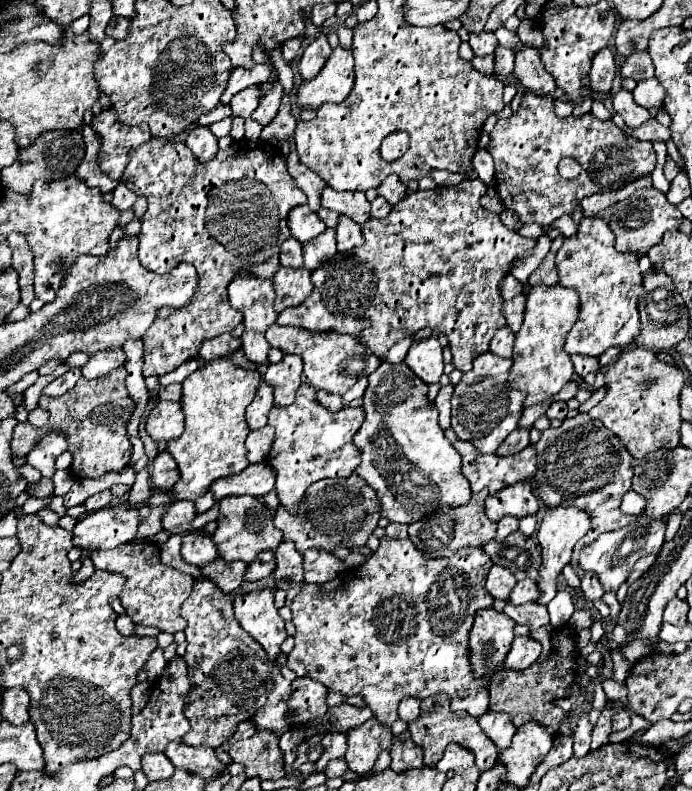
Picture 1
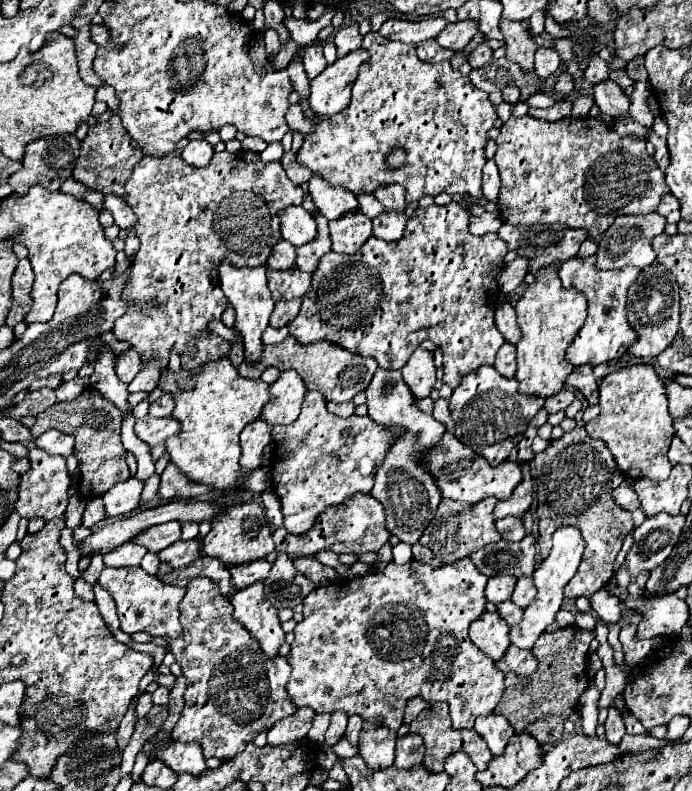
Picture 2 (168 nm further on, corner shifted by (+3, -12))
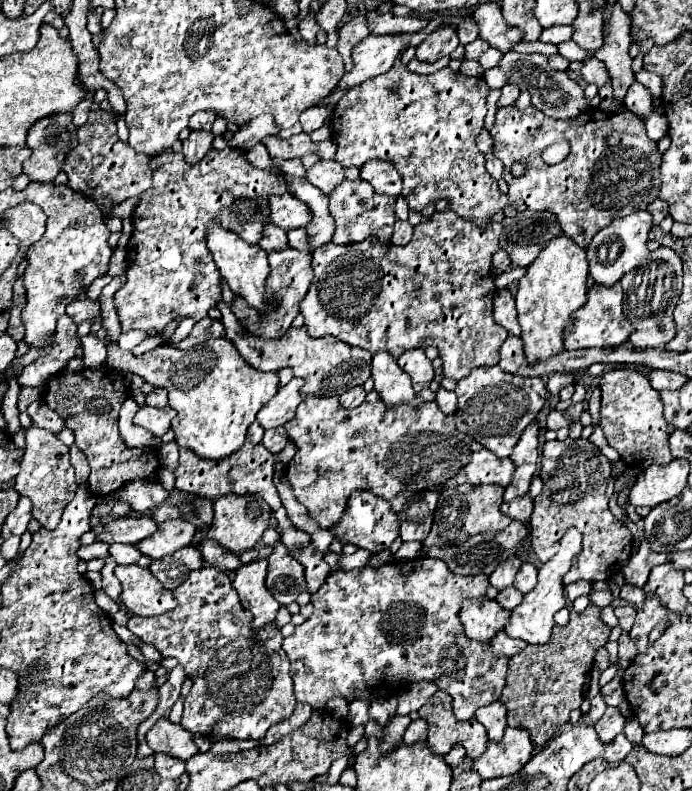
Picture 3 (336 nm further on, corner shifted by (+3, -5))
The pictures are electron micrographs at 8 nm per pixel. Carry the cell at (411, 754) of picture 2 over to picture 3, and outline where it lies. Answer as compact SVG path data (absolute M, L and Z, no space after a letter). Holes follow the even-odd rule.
M414 720L414 722L408 726L402 742L404 742L404 744L414 744L414 742L426 740L426 738L428 738L428 724L426 724L424 720Z

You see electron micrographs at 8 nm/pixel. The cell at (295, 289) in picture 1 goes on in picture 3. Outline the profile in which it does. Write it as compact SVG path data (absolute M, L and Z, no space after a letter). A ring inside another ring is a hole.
M286 248L286 250L278 250L278 252L270 252L268 254L268 262L270 262L270 278L268 278L268 286L266 286L266 292L270 298L274 298L276 302L276 308L268 314L264 314L262 318L258 318L254 322L254 326L246 326L246 320L252 322L252 314L246 314L246 308L248 304L244 300L240 300L238 296L234 298L234 304L232 304L232 312L236 314L238 322L246 328L248 334L254 334L254 336L262 336L262 338L280 338L286 334L286 330L290 328L292 320L298 316L300 312L300 302L302 298L306 296L308 292L308 286L312 282L312 256L308 252L300 252L300 250L294 250L294 248Z

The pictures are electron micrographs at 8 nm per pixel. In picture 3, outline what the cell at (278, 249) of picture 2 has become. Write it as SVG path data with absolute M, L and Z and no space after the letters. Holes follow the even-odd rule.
M266 224L264 226L264 232L262 232L262 238L258 242L258 246L266 252L274 252L274 250L284 250L288 248L288 242L286 242L286 232L274 224Z

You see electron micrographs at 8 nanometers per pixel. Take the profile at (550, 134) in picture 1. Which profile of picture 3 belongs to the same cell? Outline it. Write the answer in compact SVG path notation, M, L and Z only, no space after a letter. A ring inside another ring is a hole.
M508 106L496 112L496 122L490 128L490 134L494 138L494 154L504 162L504 180L508 182L508 204L504 214L514 216L524 210L536 210L536 212L548 210L558 216L564 234L570 236L580 248L588 248L592 238L614 218L626 216L638 210L646 210L648 204L658 198L662 154L658 152L656 142L652 142L646 136L644 122L628 110L620 114L610 114L610 112L588 108L582 114L578 114L578 118L554 120L544 116L534 106L528 106L526 110ZM560 138L566 138L570 142L570 154L560 164L554 164L554 166L546 164L542 160L544 148L554 144ZM516 162L526 168L526 172L520 178L512 176L510 172L512 164Z

